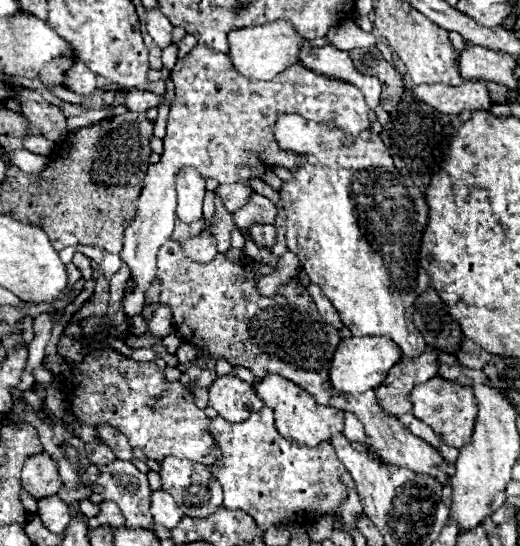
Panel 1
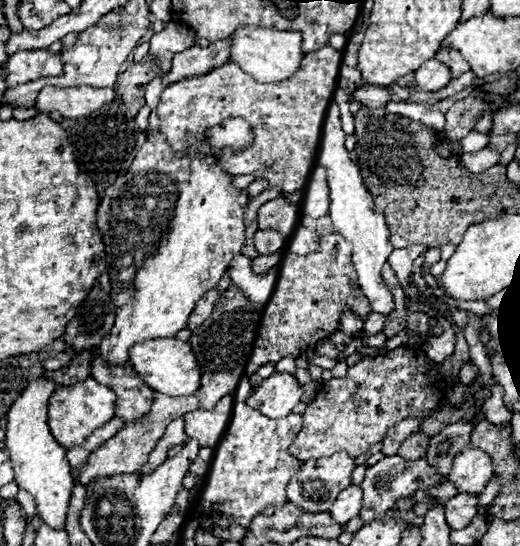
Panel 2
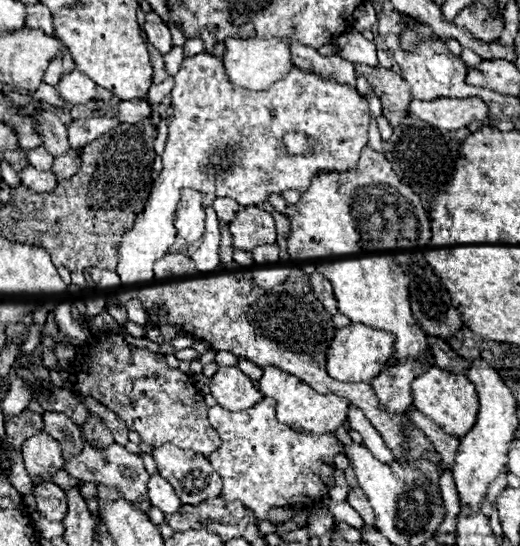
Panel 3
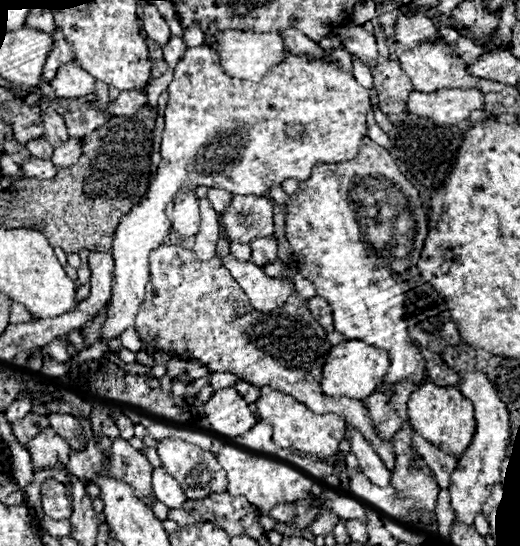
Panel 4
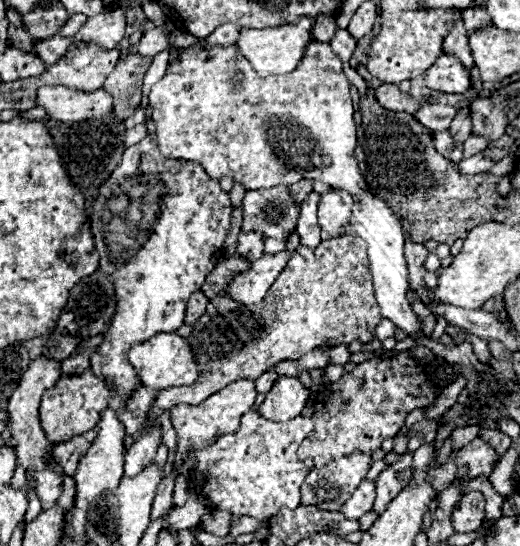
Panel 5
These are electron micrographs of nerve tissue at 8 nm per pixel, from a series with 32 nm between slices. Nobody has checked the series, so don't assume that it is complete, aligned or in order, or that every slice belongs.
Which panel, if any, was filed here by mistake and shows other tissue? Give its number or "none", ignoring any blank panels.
none

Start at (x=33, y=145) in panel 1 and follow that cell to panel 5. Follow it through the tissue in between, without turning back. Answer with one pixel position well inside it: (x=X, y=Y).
(x=475, y=144)

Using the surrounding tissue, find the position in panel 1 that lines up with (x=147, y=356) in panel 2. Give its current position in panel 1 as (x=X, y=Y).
(x=379, y=354)

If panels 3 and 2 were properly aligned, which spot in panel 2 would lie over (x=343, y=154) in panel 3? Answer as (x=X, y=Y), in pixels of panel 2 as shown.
(x=184, y=142)

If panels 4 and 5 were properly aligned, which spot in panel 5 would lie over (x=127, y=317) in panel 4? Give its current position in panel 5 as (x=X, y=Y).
(x=388, y=307)

